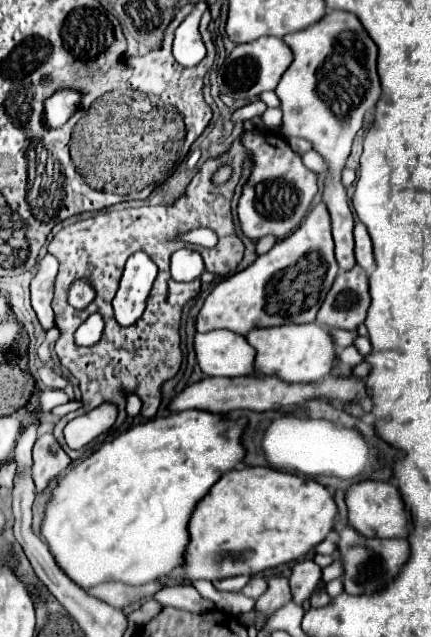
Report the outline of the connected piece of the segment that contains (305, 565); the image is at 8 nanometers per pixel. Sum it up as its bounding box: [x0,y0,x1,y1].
[291,559,321,603]

